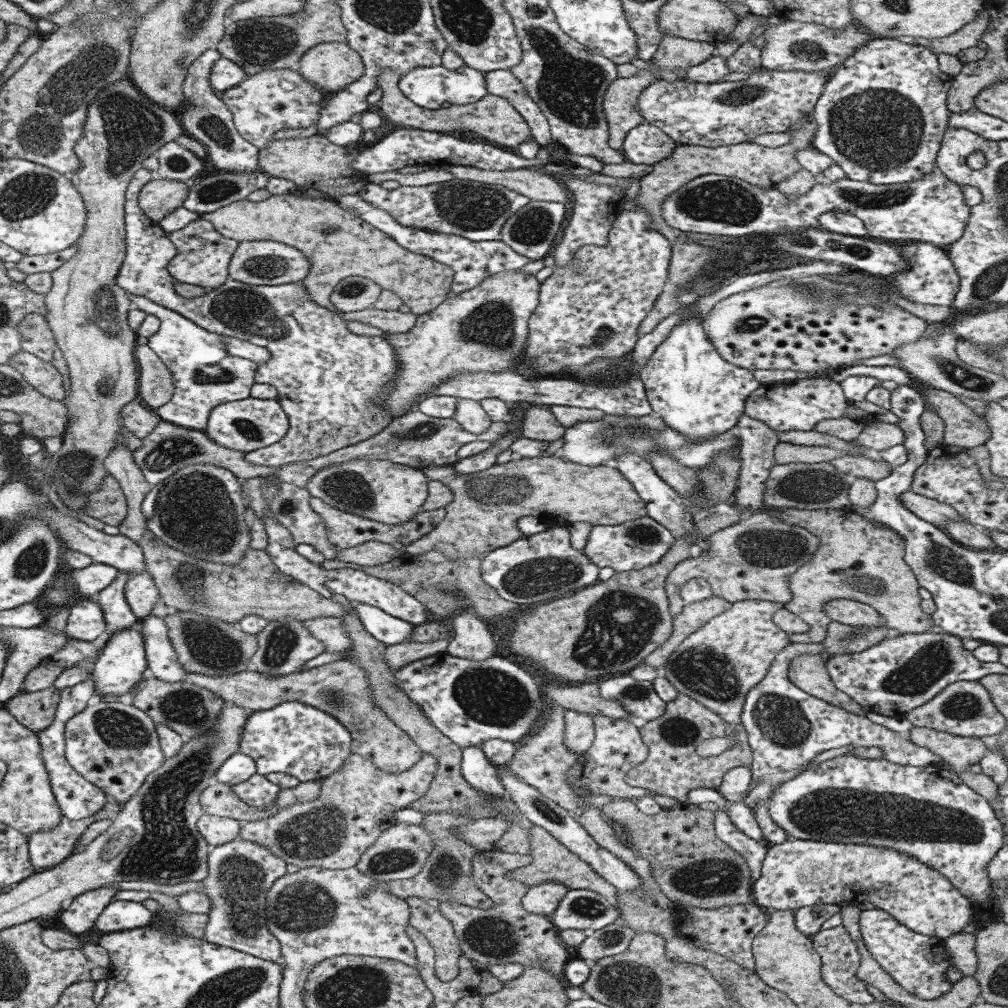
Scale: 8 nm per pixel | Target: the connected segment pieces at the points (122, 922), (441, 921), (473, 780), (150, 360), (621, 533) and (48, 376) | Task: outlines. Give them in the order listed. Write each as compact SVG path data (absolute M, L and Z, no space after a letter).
M113 900L96 919L95 927L104 933L146 927L153 922L155 913L139 902Z
M408 897L409 924L418 929L432 945L434 973L448 982L459 973L458 959L462 955L453 924L439 911L437 903L420 897Z
M463 748L461 773L466 782L484 794L505 798L507 792L497 776L497 770L498 767L487 758L481 748Z
M138 345L134 355L138 368L138 399L156 412L173 396L172 372L147 345Z
M646 515L619 525L593 526L582 551L599 568L611 566L616 573L628 572L658 564L675 544L675 539L663 524Z
M22 349L20 354L14 354L14 358L8 360L7 365L20 372L28 384L31 384L43 396L60 401L65 398L62 374L50 362L38 359L31 352Z

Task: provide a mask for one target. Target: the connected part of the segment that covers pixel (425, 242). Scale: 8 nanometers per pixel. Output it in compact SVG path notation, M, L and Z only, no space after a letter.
M359 193L342 195L335 200L343 209L350 210L350 212L354 211L359 219L369 222L374 228L392 237L402 248L416 254L429 256L442 264L448 265L454 271L453 283L451 284L452 292L461 293L470 290L489 276L499 274L502 271L518 271L531 261L500 240L475 241L463 236L430 232L427 229L400 224L392 218L391 214L364 200Z

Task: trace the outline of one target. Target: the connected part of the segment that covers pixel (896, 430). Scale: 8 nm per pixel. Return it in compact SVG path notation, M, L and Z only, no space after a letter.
M881 422L864 425L862 432L856 438L858 444L874 452L903 444L904 439L904 431L899 425Z

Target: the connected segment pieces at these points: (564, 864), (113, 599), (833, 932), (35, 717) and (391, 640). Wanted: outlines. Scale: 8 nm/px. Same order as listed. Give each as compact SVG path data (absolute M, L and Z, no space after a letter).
M534 825L534 828L530 830L530 841L530 856L532 862L526 866L516 868L516 870L512 870L512 872L508 872L510 879L514 879L524 886L527 885L529 888L542 883L548 883L548 881L554 881L571 890L583 889L596 892L596 894L600 894L606 898L612 905L617 906L618 890L605 879L602 879L588 863L566 849L564 845L552 836L551 832Z
M118 571L116 578L101 590L100 594L93 597L102 608L106 623L105 630L108 634L113 635L140 622L140 619L130 610L125 597L125 584L129 579L127 572Z
M842 924L830 929L822 929L810 937L812 947L821 959L821 976L823 981L843 999L851 1003L870 1004L876 1002L874 996L868 993L867 983L858 977L860 954L857 945L852 941L848 931Z
M52 685L41 691L20 692L4 708L28 730L38 733L52 724L60 697L61 689Z
M358 601L352 602L352 606L356 609L357 616L366 632L371 634L376 640L383 642L387 646L392 646L406 643L411 638L415 625L390 616L390 614L383 612L380 608L362 603Z

